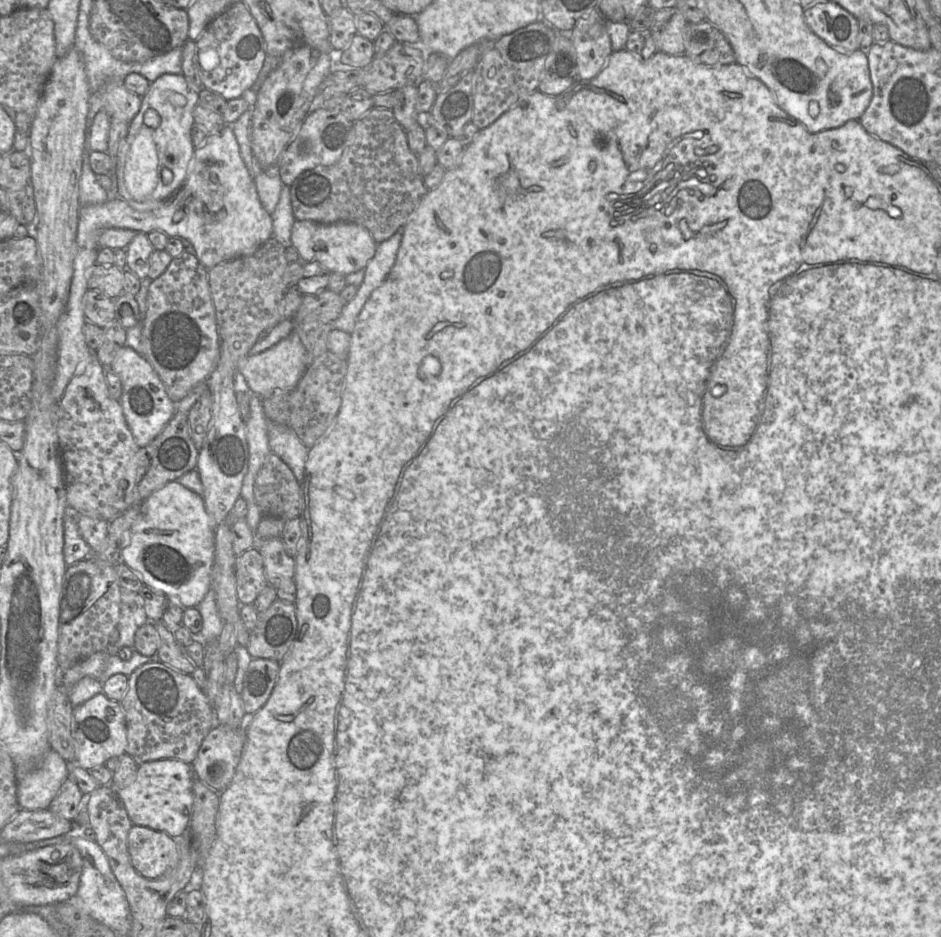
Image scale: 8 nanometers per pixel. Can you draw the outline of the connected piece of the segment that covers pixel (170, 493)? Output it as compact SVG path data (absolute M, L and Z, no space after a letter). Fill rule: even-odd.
M172 481L152 492L139 505L141 508L141 515L130 529L128 544L123 548L121 553L122 562L135 571L141 577L144 585L148 586L152 590L164 594L167 598L174 598L183 608L197 607L211 589L211 572L215 552L215 529L211 526L211 521L206 512L202 496L185 488L177 481Z

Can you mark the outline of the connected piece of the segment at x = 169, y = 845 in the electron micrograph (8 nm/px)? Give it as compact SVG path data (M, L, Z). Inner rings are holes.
M145 826L131 827L128 848L135 869L148 879L161 878L179 860L178 840Z

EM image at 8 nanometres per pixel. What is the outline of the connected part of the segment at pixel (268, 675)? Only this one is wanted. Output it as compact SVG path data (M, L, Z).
M252 658L240 694L247 715L253 715L266 704L277 682L279 670L280 662Z

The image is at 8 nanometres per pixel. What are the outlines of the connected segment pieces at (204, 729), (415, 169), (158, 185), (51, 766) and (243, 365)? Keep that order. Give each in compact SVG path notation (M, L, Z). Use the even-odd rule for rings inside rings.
M160 661L145 663L128 676L128 688L120 704L126 720L126 754L138 765L160 759L177 759L192 765L204 738L216 724L219 724L216 722L214 707L193 677L178 672Z
M372 108L353 124L341 158L333 165L317 166L299 175L290 186L296 220L320 224L351 222L369 230L377 243L390 238L415 212L427 189L419 172L418 156L408 146L406 132L391 109Z
M182 73L163 74L150 83L116 156L118 197L125 201L162 201L182 185L194 156L191 129L194 125L193 110L198 100L198 92L188 84ZM148 109L156 110L160 116L157 128L150 128L143 122Z
M49 749L35 763L16 767L16 794L20 809L46 810L69 777L69 762Z
M294 331L271 348L255 355L248 354L238 363L238 372L243 376L245 385L252 392L252 395L258 395L261 398L270 396L275 390L294 389L306 369L306 349Z

